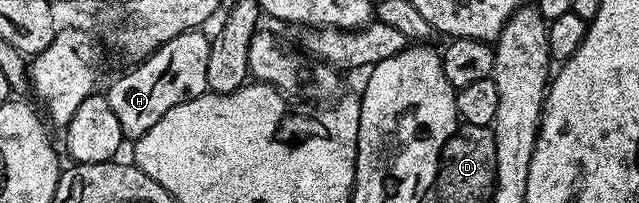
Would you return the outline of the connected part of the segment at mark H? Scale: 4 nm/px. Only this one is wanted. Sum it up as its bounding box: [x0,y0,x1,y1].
[105,29,211,140]

